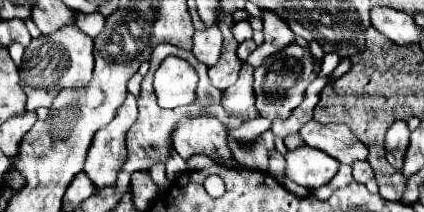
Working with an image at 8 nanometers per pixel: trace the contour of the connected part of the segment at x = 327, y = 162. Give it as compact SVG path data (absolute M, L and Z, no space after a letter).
M300 146L286 154L284 174L296 184L316 190L334 178L338 166L340 162L336 162L332 156L318 152L316 148Z

